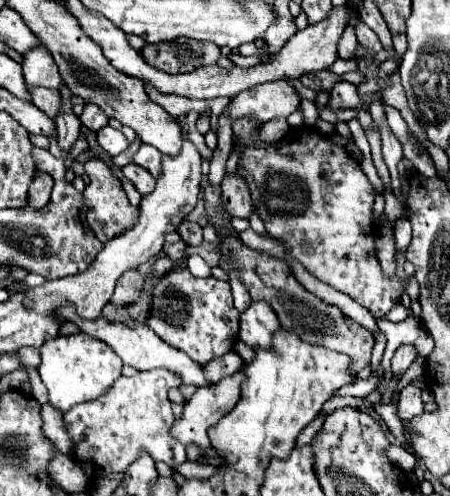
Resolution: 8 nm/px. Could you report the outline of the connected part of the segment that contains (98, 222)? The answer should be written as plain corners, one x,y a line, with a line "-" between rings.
88,158
82,164
90,178
90,184
84,190
84,204
88,206
88,226
92,228
92,232
96,234
96,238
100,242
112,240
114,236
118,236
118,232
122,228
126,228
126,224
134,224
134,216
138,216
138,210
134,206
130,206
130,202
122,190
122,184
116,180
112,170
100,158

